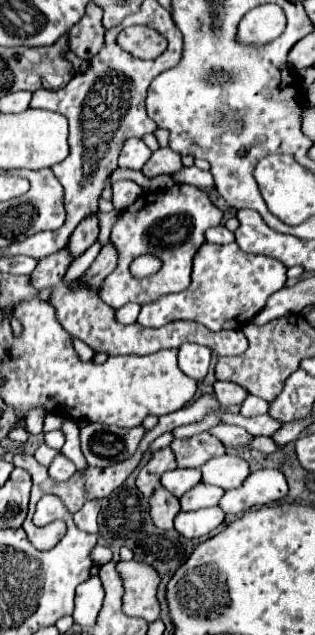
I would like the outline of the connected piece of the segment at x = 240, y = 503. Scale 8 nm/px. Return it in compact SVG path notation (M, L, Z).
M259 469L253 471L241 487L227 491L221 497L219 507L227 515L239 515L251 507L281 501L285 495L287 495L287 481L283 473L275 469Z

